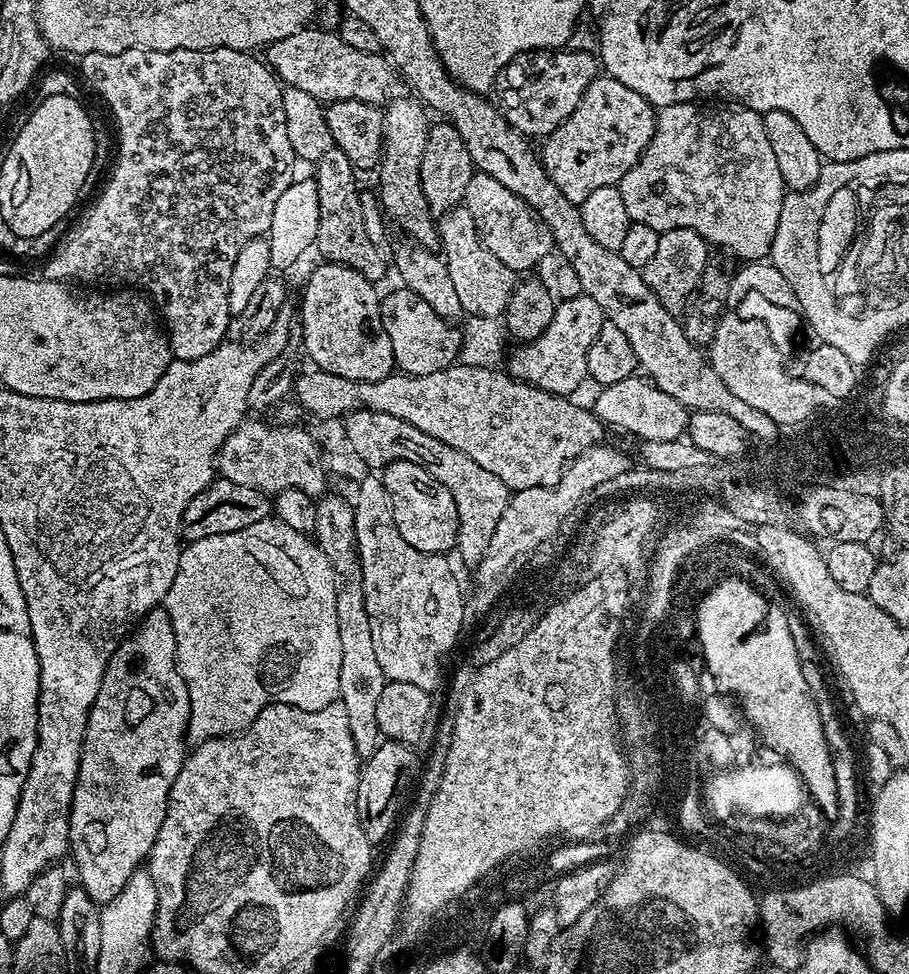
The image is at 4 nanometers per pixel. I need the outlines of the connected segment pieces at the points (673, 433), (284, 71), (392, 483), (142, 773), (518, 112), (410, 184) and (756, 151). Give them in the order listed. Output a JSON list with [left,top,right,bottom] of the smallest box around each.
[[594,374,690,442],[266,26,401,106],[382,460,459,553],[68,606,191,906],[498,50,598,138],[378,103,441,250],[618,102,786,262]]

